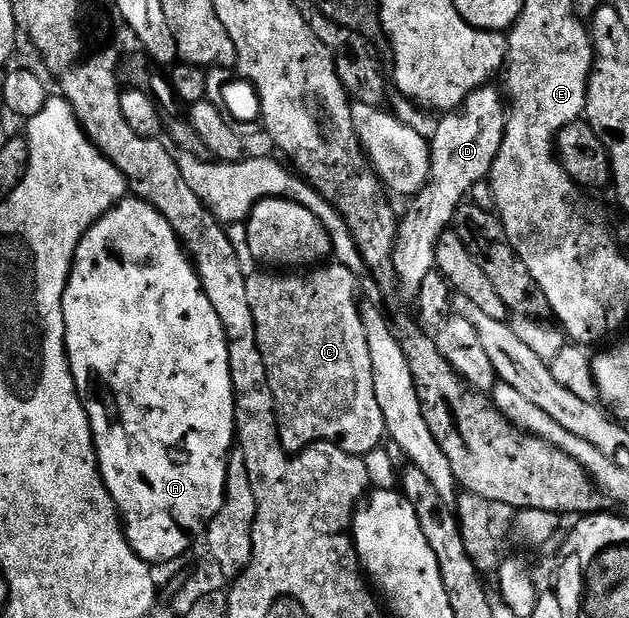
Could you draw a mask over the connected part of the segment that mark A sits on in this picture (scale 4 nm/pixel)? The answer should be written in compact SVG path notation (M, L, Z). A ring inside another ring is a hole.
M138 199L120 201L115 208L99 218L81 239L63 296L63 314L69 367L91 424L95 454L99 456L99 470L109 495L119 509L127 542L133 547L135 554L152 567L158 567L162 561L175 561L182 553L190 551L191 540L198 533L200 536L204 532L205 523L211 521L217 511L221 511L227 478L227 459L237 441L235 392L229 371L227 336L221 319L217 311L213 311L213 303L203 294L201 279L171 224L153 206Z

